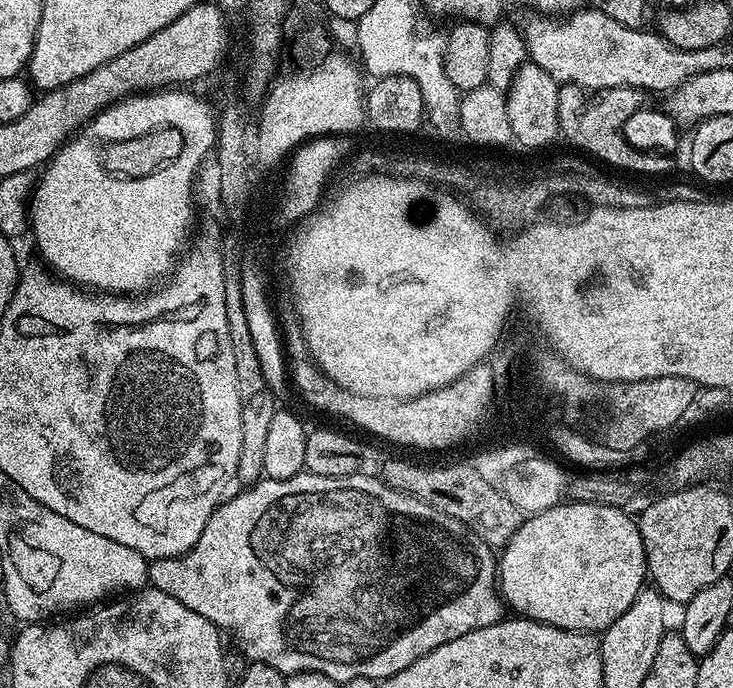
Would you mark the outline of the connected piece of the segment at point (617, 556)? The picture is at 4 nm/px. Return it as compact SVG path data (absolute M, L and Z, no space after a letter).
M561 502L550 510L527 517L498 556L501 601L511 611L512 608L516 611L513 613L529 620L571 632L603 633L630 608L630 602L634 602L646 587L648 559L642 546L640 526L626 513L624 508L614 506Z

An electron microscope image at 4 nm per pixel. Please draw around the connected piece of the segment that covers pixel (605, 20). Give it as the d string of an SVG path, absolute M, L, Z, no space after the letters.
M591 6L581 7L575 12L567 13L563 18L553 18L548 14L532 14L532 17L522 25L522 35L524 37L525 46L527 48L527 59L531 63L542 66L542 70L546 70L546 74L550 74L550 78L554 78L556 83L562 84L576 84L580 88L586 88L589 90L603 90L606 88L638 88L648 94L664 94L664 86L658 86L662 84L662 78L666 78L668 74L668 64L672 64L672 54L680 54L680 48L676 52L672 52L672 43L669 40L665 40L663 36L657 34L655 31L648 32L644 28L631 28L626 26L622 22L614 22L614 18L610 18L606 14L602 14L596 8Z

